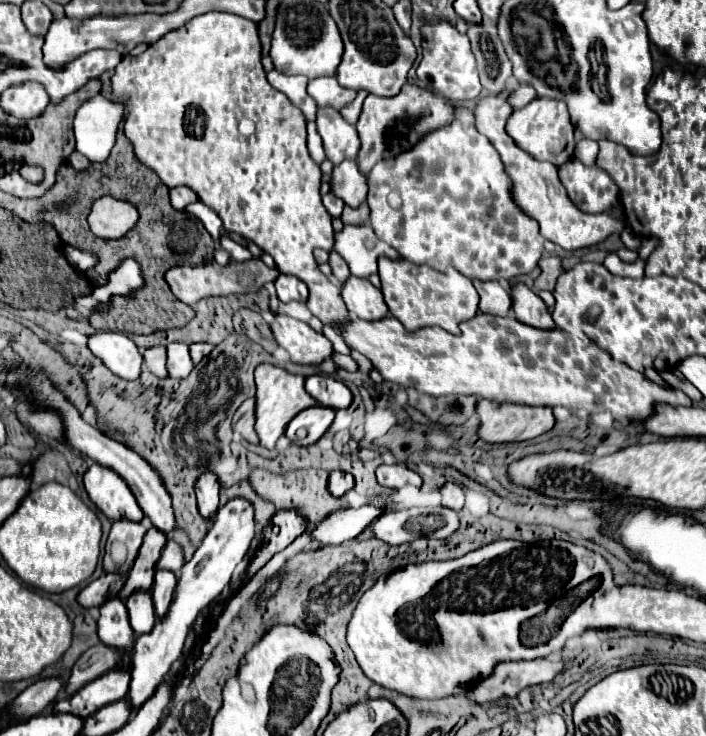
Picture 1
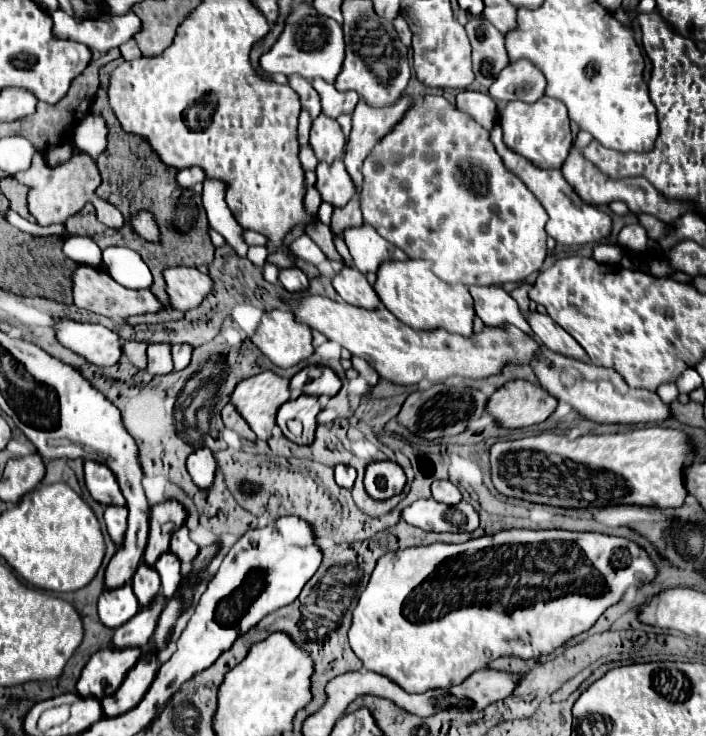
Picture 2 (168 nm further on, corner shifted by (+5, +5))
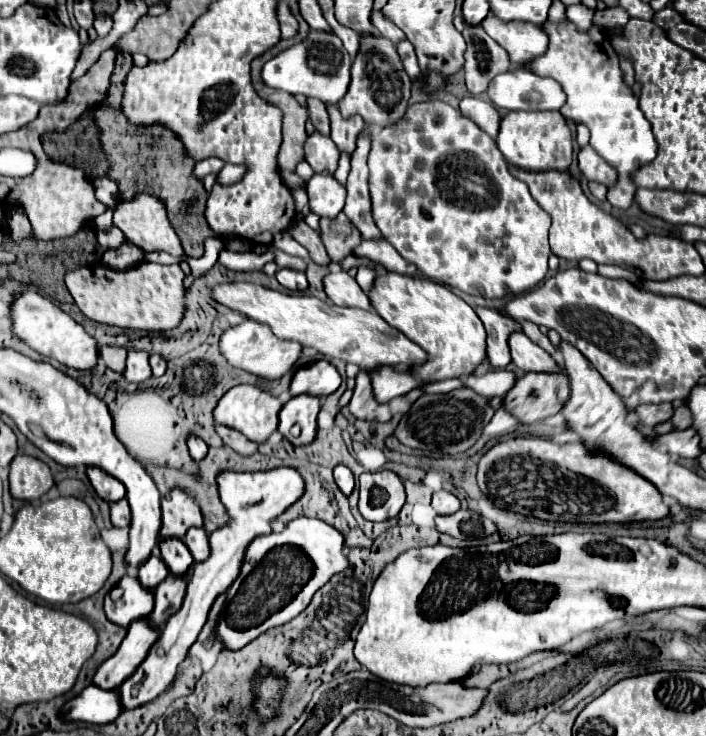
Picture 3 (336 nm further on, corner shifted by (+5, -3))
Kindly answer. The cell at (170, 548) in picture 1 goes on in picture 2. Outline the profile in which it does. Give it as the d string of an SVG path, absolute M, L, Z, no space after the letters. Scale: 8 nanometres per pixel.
M181 526L171 536L171 552L179 556L179 560L183 562L183 572L187 572L189 566L191 566L191 562L199 554L199 546L189 540L189 528L187 526Z

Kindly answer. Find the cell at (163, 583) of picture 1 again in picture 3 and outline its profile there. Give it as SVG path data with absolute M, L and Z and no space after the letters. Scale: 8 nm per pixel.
M179 538L161 540L159 550L161 550L163 562L167 564L167 568L173 576L185 576L189 572L191 564L193 564L193 558L187 552L187 546Z

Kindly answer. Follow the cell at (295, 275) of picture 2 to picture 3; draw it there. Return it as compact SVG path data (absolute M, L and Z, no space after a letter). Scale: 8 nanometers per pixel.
M279 270L275 274L275 278L279 280L279 284L287 290L295 290L295 292L305 292L307 290L307 278L305 278L305 272L297 272L297 270Z

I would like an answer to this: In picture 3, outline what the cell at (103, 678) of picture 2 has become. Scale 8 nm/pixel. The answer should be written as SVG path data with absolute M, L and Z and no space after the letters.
M147 620L131 622L119 650L97 668L93 676L93 684L105 690L117 690L145 660L157 636L159 636L159 630L153 630L151 626L147 626Z

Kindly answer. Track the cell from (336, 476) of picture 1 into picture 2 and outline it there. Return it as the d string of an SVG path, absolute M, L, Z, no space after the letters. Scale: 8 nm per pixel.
M335 466L335 482L343 488L353 488L353 482L355 482L355 468L351 466Z

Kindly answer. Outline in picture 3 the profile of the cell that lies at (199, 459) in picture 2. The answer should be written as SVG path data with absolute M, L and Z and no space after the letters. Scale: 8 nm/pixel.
M189 436L187 446L189 446L191 458L193 458L195 462L201 462L201 460L207 456L207 444L205 444L201 438L197 438L197 436Z

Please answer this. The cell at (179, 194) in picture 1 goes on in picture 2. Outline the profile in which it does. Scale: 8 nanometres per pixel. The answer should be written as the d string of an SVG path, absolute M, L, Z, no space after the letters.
M191 166L191 168L183 168L183 170L179 170L179 174L177 174L177 182L179 182L179 186L183 186L183 188L191 188L191 186L195 186L197 182L203 182L205 180L205 170L203 168L199 168L199 166Z

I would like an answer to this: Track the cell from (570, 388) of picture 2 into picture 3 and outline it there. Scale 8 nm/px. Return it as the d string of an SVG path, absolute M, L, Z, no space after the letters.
M523 332L511 334L509 348L511 348L513 364L525 372L543 372L543 374L559 372L559 366L555 364L555 360L535 342L531 342Z

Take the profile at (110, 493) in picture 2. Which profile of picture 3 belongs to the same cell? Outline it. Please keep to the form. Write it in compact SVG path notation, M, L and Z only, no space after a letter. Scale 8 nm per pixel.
M87 468L87 476L101 500L113 504L113 502L119 502L125 498L125 486L117 478L109 476L107 472L103 472L99 468Z

